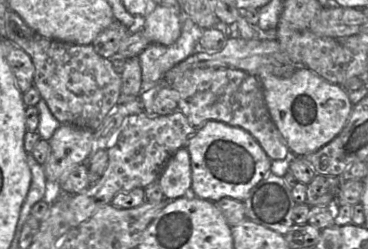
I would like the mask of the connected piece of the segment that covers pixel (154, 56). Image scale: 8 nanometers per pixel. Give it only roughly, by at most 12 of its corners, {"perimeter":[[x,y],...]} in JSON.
{"perimeter":[[185,16],[169,46],[150,43],[138,55],[143,90],[197,51],[203,28]]}

